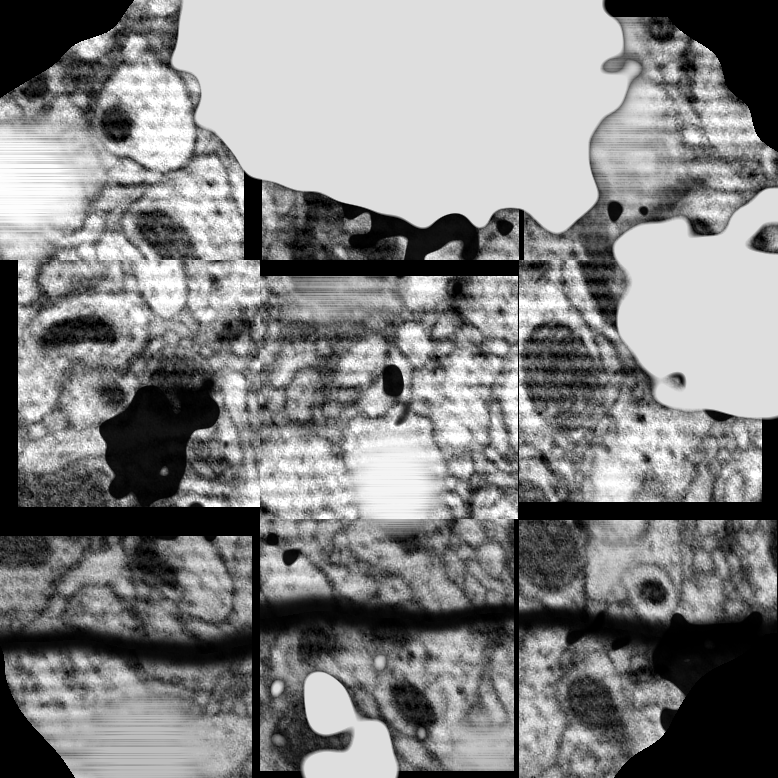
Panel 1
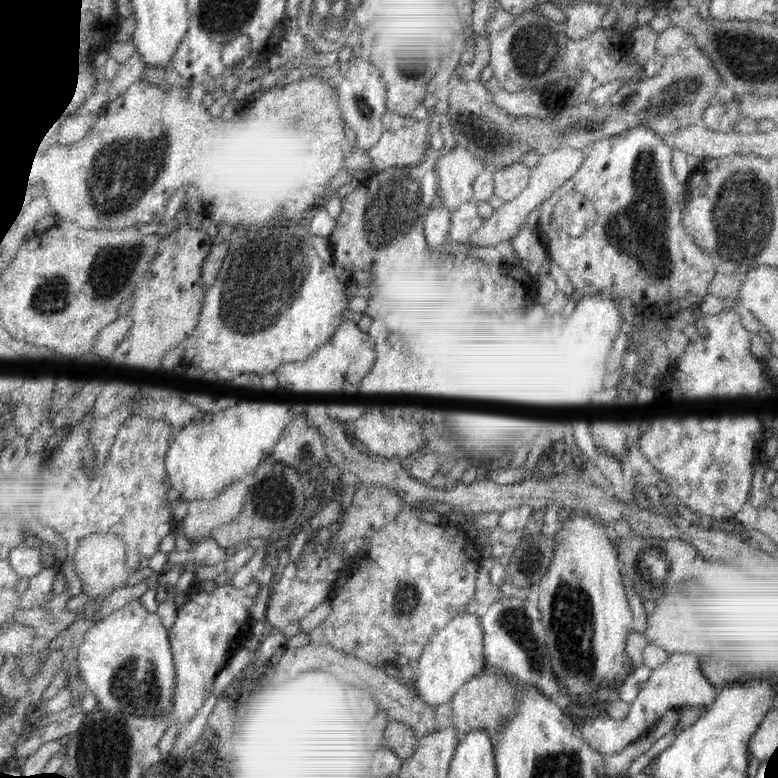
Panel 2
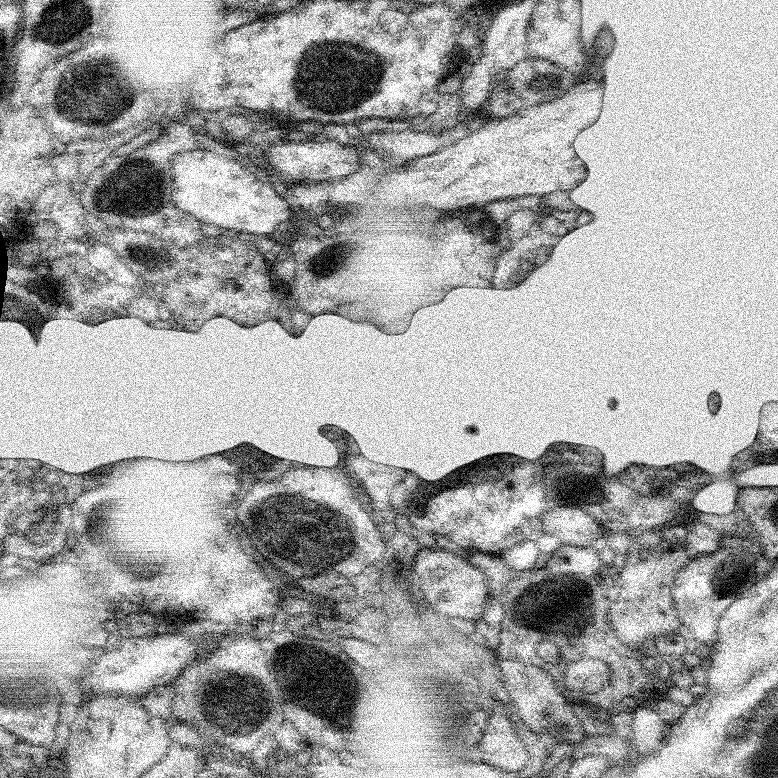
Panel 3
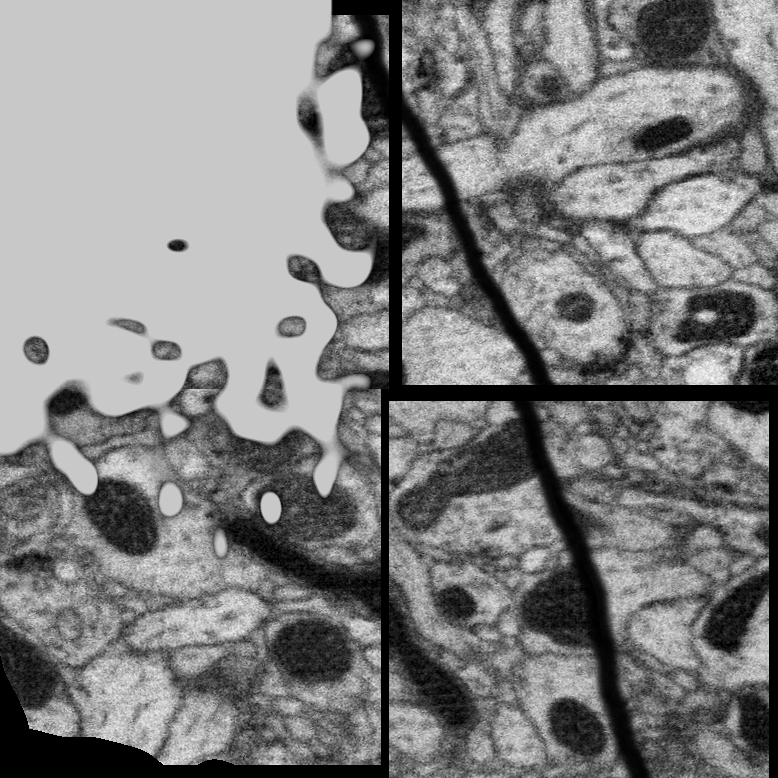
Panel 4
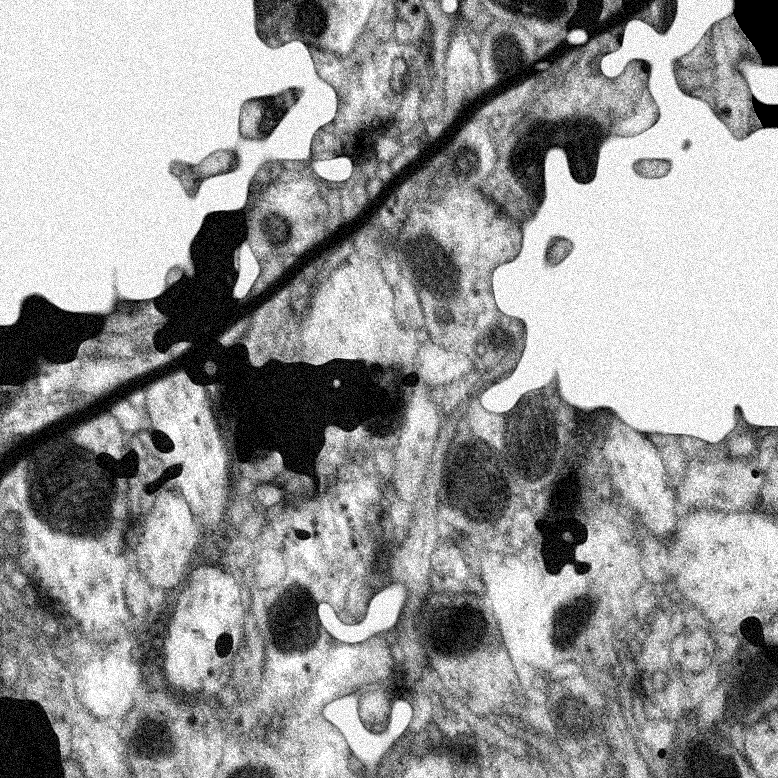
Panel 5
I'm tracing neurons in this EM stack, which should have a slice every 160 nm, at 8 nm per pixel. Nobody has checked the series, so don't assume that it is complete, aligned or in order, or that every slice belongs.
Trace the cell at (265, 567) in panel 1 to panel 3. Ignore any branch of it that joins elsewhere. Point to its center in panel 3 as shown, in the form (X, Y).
(219, 191)

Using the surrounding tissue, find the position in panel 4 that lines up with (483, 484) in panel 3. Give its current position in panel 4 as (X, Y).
(494, 487)

